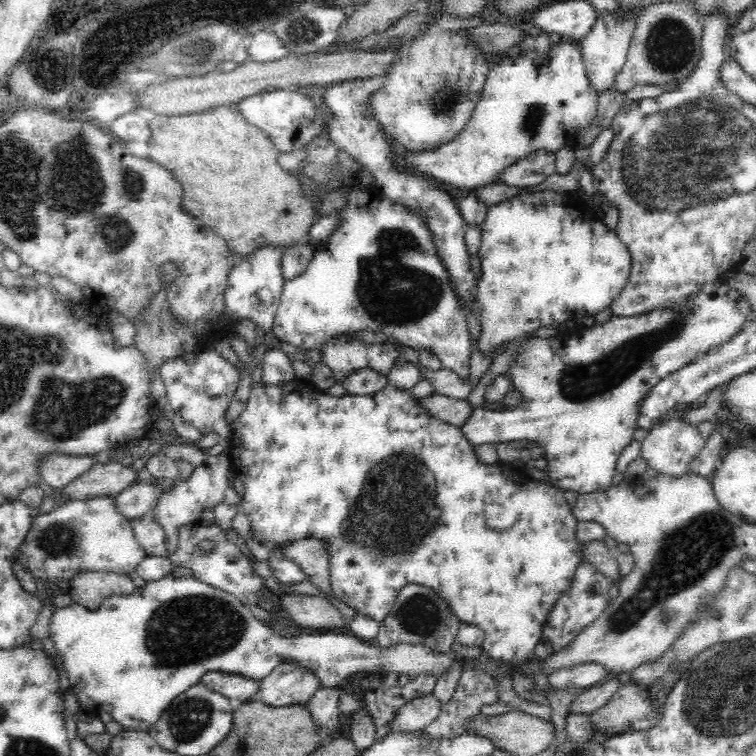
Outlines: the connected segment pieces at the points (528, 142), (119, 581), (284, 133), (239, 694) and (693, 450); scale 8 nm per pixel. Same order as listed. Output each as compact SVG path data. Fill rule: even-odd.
M549 38L533 51L536 59L530 56L530 49L521 52L516 58L503 56L502 62L489 73L492 78L487 78L488 84L484 85L482 97L464 130L456 138L432 151L408 151L408 154L402 156L404 164L420 174L432 176L433 180L447 188L470 188L473 191L496 182L506 168L530 152L544 149L555 155L567 145L576 149L579 133L595 120L599 97L596 91L590 90L590 79L586 75L580 46L563 39Z
M81 571L72 578L67 591L72 602L96 611L112 595L132 595L136 585L118 571Z
M276 90L276 92L264 92L254 94L238 104L238 110L242 116L256 128L264 130L272 143L276 144L280 152L292 152L310 144L312 138L316 138L325 128L320 109L306 96L306 91Z
M218 672L204 673L200 682L230 700L238 698L244 703L250 701L250 698L258 692L258 684L260 684L260 681L253 681L250 678L237 676L237 674Z
M671 412L657 420L640 446L639 457L648 463L648 468L658 474L680 476L684 472L691 473L691 463L704 448L705 440L695 426L685 423L675 412Z

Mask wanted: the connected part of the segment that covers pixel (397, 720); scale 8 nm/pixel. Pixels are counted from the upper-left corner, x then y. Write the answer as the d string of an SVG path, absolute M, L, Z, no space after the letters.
M433 694L411 700L395 710L389 733L423 730L430 722L438 718L440 711L441 704L433 697Z

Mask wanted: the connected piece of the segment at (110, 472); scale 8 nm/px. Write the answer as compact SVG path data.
M117 462L94 464L91 470L60 490L68 501L91 501L92 498L115 498L138 482L137 473L130 466Z

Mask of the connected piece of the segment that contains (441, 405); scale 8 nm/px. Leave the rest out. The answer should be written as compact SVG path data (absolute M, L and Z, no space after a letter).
M433 394L425 399L424 405L430 414L442 422L459 427L472 414L472 407L466 399L455 399L446 395Z

